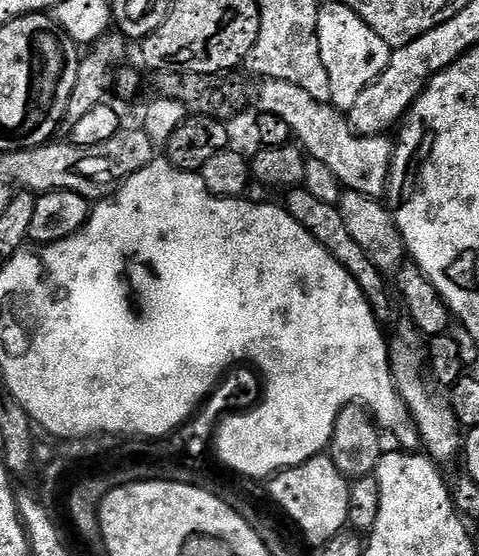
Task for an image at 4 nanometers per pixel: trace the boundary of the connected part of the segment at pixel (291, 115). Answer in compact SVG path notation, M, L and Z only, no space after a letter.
M264 80L260 85L259 109L276 114L292 129L295 141L306 151L308 158L317 158L338 176L341 187L362 192L371 198L383 199L388 188L394 146L384 136L357 134L347 117L335 106L314 100L310 92L302 92L294 84Z

